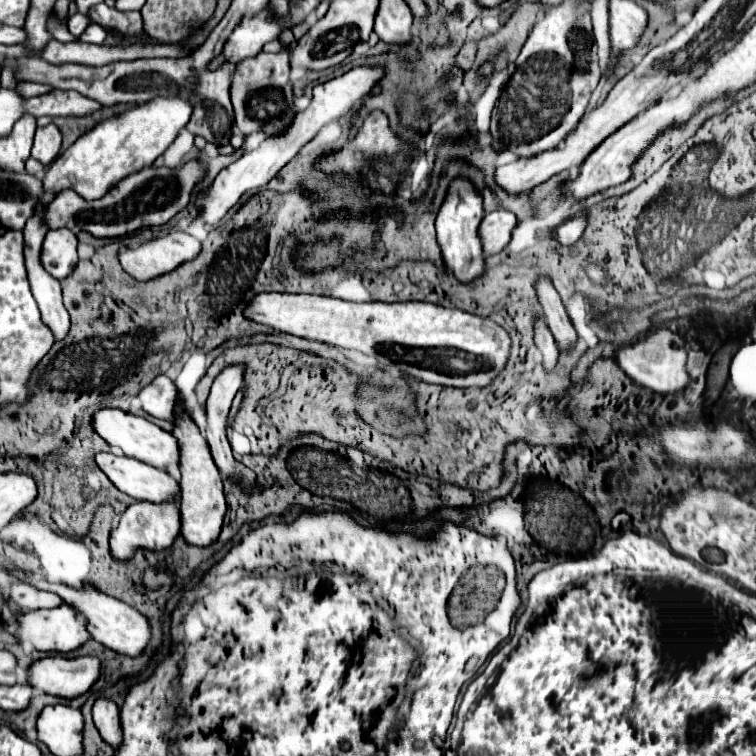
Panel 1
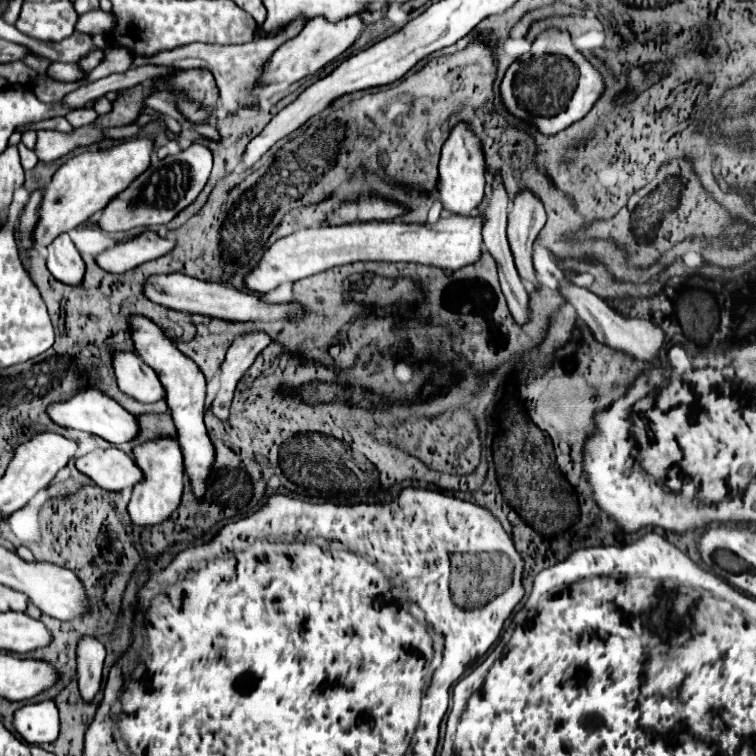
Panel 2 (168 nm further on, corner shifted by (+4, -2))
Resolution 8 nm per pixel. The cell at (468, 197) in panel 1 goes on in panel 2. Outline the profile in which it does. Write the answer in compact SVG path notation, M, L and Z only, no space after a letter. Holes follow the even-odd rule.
M458 124L452 132L448 142L442 146L442 158L440 158L440 182L438 182L438 200L442 202L442 208L450 214L458 216L470 216L472 210L478 208L484 186L486 186L486 170L484 170L484 156L480 148L480 140L466 128L466 124Z

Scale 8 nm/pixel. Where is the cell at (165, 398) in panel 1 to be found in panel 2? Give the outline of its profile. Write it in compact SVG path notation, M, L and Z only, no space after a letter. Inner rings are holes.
M116 352L114 368L118 386L126 396L142 404L154 404L164 398L164 388L156 372L136 352Z

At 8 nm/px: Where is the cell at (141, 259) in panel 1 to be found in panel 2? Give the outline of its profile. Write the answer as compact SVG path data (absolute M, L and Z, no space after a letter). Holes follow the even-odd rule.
M146 230L144 234L140 234L138 238L126 244L118 244L114 248L104 250L102 254L96 256L96 262L106 272L126 274L128 270L134 270L144 262L150 262L168 254L174 246L176 246L174 240L166 240L152 230Z

